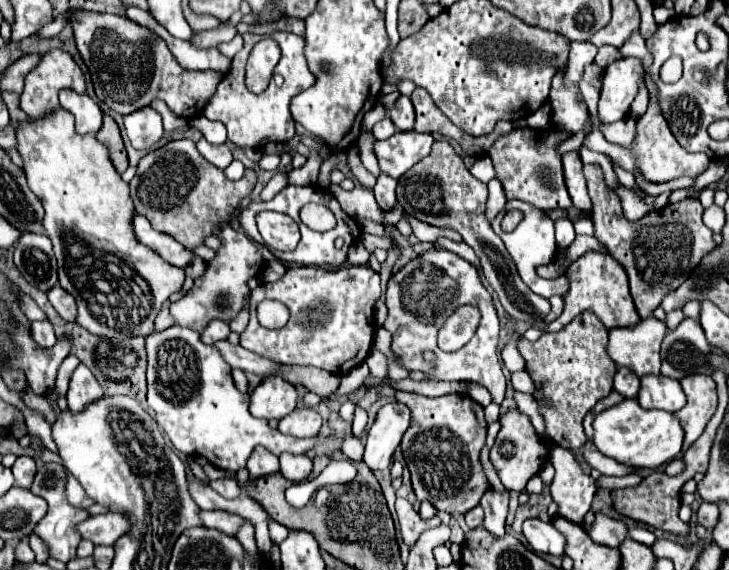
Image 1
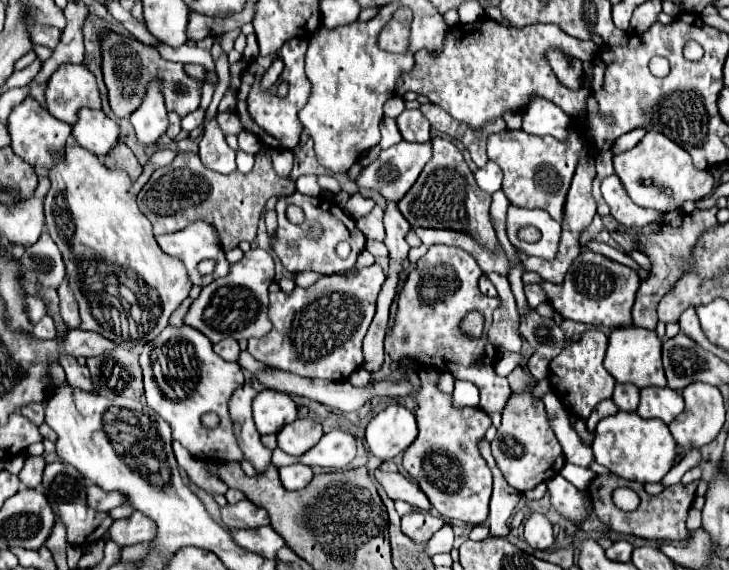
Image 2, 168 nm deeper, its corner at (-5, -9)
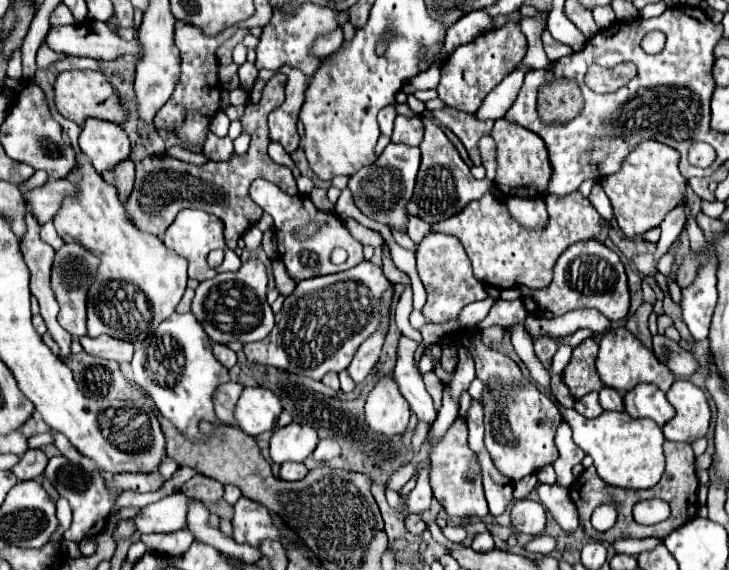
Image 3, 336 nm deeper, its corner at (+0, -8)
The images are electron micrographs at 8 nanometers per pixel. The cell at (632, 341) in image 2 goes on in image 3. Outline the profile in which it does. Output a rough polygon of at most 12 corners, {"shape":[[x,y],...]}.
{"shape":[[626,328],[602,336],[602,384],[628,392],[652,382],[666,392],[674,376]]}

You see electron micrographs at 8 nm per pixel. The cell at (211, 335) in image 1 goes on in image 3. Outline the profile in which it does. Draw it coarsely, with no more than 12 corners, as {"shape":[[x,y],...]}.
{"shape":[[214,344],[214,356],[226,366],[236,364],[236,352],[224,344]]}

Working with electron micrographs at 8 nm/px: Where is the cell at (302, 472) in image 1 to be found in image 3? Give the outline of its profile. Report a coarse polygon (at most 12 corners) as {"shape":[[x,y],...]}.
{"shape":[[304,464],[280,466],[280,480],[294,482],[308,474]]}

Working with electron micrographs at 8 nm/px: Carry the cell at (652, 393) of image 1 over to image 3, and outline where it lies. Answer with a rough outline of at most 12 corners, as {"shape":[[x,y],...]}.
{"shape":[[654,384],[626,392],[632,418],[652,418],[664,426],[676,414],[666,394]]}

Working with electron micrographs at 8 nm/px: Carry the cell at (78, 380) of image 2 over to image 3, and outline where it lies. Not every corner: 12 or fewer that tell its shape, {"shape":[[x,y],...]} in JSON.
{"shape":[[32,214],[20,242],[30,268],[30,290],[40,314],[70,356],[72,336],[58,324],[58,302],[50,286],[56,252],[46,246]]}

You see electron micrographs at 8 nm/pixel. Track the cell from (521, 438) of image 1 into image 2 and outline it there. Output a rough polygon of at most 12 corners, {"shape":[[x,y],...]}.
{"shape":[[513,393],[491,441],[505,481],[525,493],[565,453],[533,393]]}

